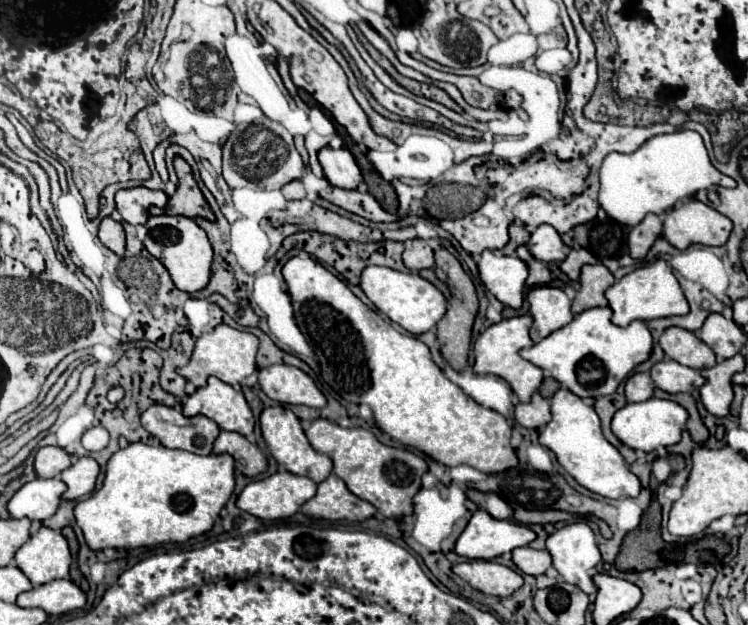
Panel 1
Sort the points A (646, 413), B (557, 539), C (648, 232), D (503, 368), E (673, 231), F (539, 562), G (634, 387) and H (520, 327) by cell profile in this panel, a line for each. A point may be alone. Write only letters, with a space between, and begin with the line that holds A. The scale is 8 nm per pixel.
A
B
C
D H
E
F
G

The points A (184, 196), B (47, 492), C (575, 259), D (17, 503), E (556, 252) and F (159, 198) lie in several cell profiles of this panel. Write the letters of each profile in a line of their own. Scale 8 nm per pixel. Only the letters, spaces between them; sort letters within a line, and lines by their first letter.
A
B D
C
E
F

